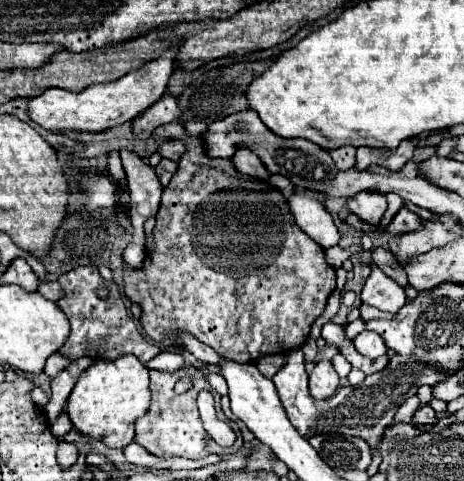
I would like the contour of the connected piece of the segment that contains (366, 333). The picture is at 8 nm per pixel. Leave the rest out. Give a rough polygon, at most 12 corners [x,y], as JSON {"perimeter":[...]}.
{"perimeter":[[363,330],[353,344],[367,358],[387,354],[377,332]]}

